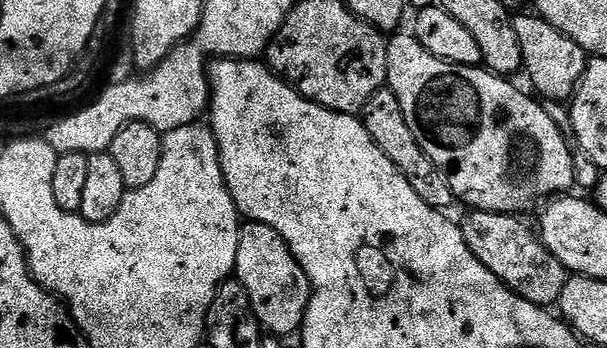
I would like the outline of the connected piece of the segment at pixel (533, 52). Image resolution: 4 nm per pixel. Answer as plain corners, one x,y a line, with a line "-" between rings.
530,16
514,18
517,40
521,43
523,69
525,74
527,73
528,79
531,80
532,87
530,86
530,88
540,98
547,101
570,102
571,98
575,96
575,90
579,87
579,80
587,70
589,54
577,43
573,43
573,39
569,39
564,33
557,31
557,27
553,27
542,17

